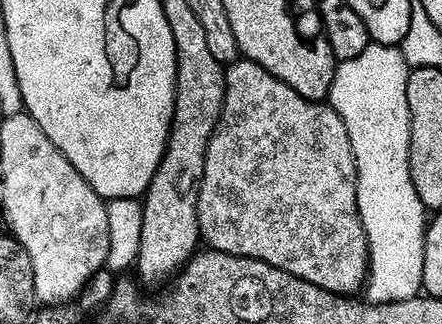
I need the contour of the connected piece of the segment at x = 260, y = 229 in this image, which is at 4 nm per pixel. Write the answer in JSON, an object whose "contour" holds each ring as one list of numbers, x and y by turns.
{"contour":[[240,59,232,63,232,65,226,66,223,74,225,83,227,84,227,90,223,96,223,110,219,116,219,122,215,128,215,134,209,139,209,147,205,151,205,171,203,172,203,178,199,184,199,198,197,199,197,215,199,216,199,232,202,240,206,242,208,246,222,253,228,253,229,255,237,255,238,257,252,257,258,261,264,261,269,263,273,267,278,269,284,269,289,271,293,275,297,275,301,279,305,279,309,283,313,283,317,287,322,289,328,289,331,293,341,293,344,295,355,295,359,289,364,288,367,279,367,236,363,230,363,224,359,218,359,172,355,166,355,156,353,155,353,147,349,143,349,131,346,130,345,123,342,122,341,115,330,103,324,103,321,101,310,101,305,99,301,95,297,95,297,91,293,91,293,87,289,87,289,83,281,83,273,75,269,75,269,71,265,71,265,67,261,67,257,63,248,61,246,59]]}

